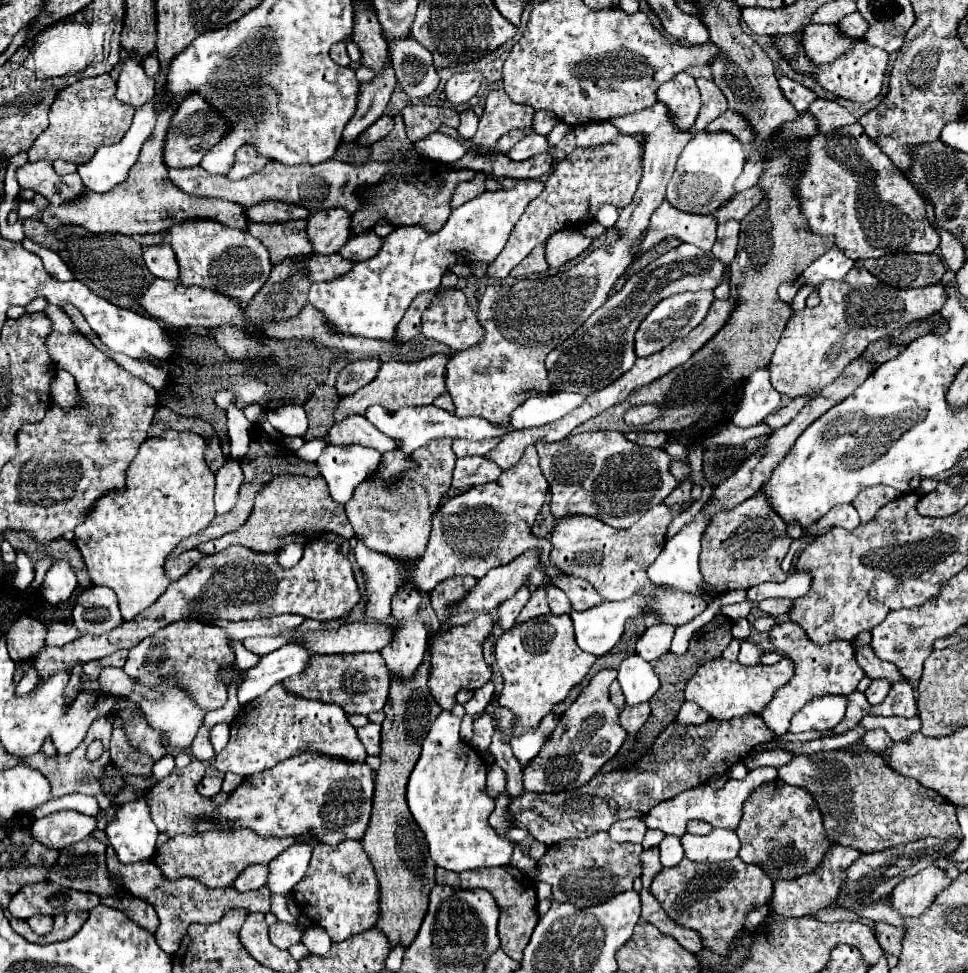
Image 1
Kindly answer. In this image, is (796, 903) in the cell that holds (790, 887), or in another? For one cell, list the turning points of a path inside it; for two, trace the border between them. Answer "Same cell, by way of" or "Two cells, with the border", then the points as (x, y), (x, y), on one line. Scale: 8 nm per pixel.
Same cell, by way of (798, 896)

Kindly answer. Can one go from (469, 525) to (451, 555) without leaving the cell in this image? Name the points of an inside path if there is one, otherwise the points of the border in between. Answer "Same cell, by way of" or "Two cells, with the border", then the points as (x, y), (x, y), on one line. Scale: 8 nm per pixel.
Same cell, by way of (452, 555)

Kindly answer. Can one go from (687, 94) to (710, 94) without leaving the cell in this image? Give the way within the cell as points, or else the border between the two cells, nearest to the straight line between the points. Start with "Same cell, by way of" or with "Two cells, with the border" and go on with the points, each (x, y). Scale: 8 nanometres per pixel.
Two cells, with the border (693, 130), (695, 122), (697, 121), (697, 116), (699, 115), (702, 106), (702, 100), (700, 97), (699, 89), (696, 85), (696, 80)

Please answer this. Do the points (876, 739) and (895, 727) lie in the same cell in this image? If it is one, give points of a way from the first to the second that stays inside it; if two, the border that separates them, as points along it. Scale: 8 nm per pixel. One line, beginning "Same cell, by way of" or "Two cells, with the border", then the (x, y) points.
Two cells, with the border (868, 731), (876, 729), (885, 729), (885, 732), (887, 732), (887, 734), (892, 738), (892, 741)

